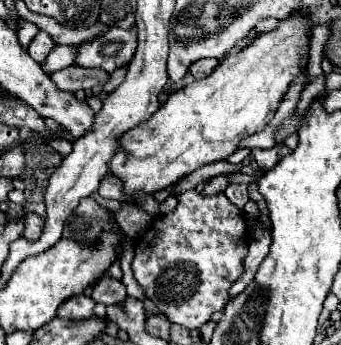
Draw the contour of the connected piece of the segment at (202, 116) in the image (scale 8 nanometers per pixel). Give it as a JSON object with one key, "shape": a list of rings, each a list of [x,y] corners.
{"shape":[[[279,20],[279,26],[275,30],[257,34],[247,48],[235,54],[225,54],[213,74],[179,88],[167,98],[167,102],[157,110],[151,120],[135,126],[123,138],[119,138],[115,156],[107,162],[107,166],[111,174],[123,182],[123,190],[127,192],[125,202],[133,204],[137,192],[155,194],[163,188],[177,184],[183,176],[205,164],[227,160],[239,148],[239,142],[243,138],[261,132],[277,112],[279,102],[287,94],[291,82],[305,72],[309,64],[309,46],[311,26],[307,26],[307,20]]]}

